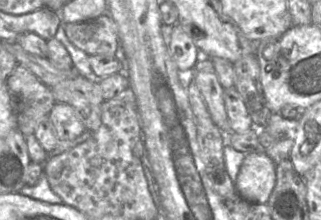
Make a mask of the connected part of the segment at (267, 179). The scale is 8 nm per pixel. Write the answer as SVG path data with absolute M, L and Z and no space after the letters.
M264 151L247 153L235 182L237 193L247 201L266 204L275 184L275 162Z

